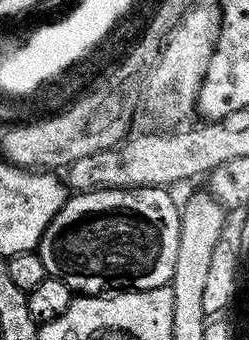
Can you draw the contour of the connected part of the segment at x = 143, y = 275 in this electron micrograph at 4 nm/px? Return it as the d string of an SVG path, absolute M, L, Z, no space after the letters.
M162 186L160 188L93 188L89 192L78 192L76 194L70 195L66 199L65 205L58 212L53 215L51 222L43 230L41 235L41 243L37 245L36 252L40 254L43 258L43 266L45 267L46 273L48 275L59 278L63 281L66 286L73 291L74 294L80 294L83 296L100 296L102 294L112 293L114 290L132 290L135 292L142 292L143 290L151 290L152 288L164 288L166 285L172 281L173 271L175 270L175 254L179 254L179 230L181 229L181 210L178 204L178 201L173 201L173 196L168 187Z

